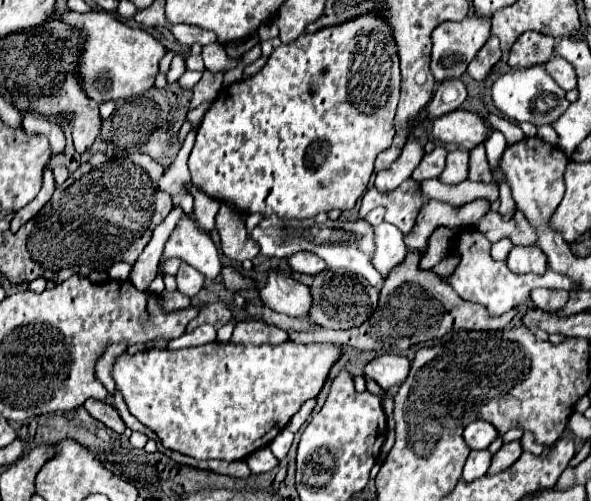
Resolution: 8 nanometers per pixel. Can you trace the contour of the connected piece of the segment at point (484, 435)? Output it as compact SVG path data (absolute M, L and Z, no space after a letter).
M477 419L465 427L463 437L465 437L465 443L469 445L469 449L487 449L491 445L491 441L495 441L495 437L499 437L499 431L489 421Z

